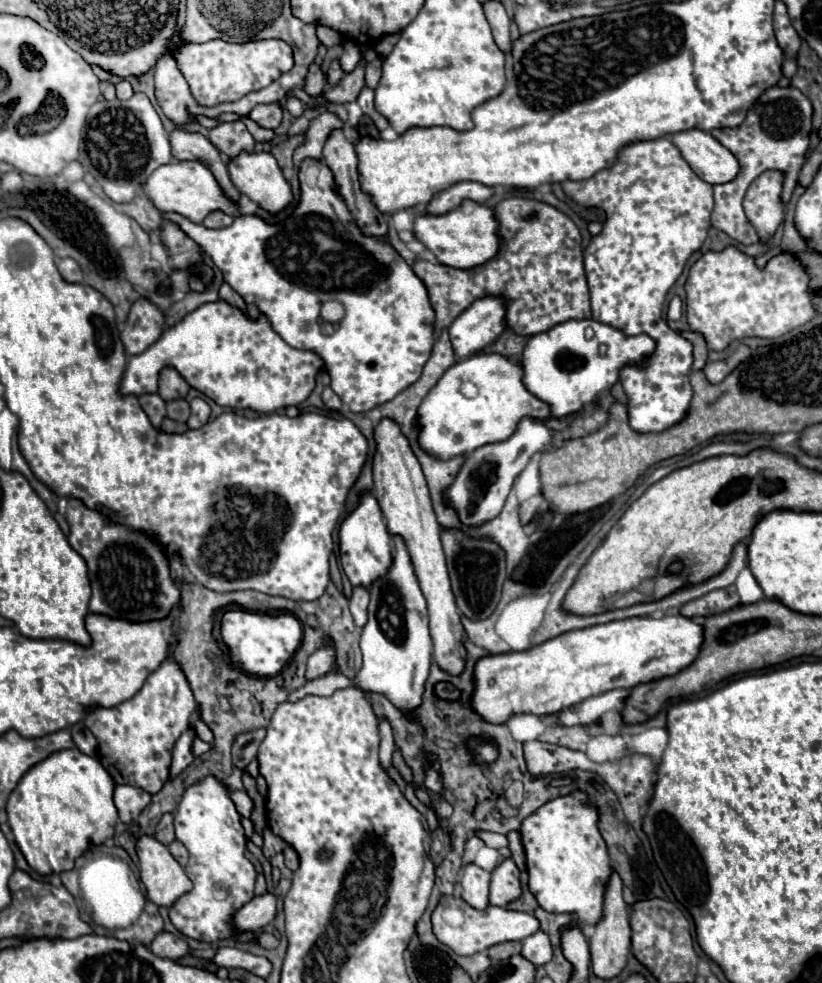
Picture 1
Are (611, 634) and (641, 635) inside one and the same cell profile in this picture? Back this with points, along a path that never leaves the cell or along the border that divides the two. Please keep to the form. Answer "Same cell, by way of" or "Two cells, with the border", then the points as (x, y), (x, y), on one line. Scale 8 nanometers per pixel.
Same cell, by way of (613, 644), (635, 640)

